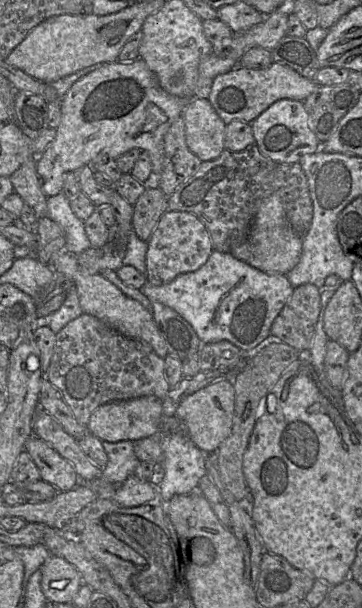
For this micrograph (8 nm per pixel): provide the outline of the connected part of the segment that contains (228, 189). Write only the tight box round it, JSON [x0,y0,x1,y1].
[168,144,313,253]

